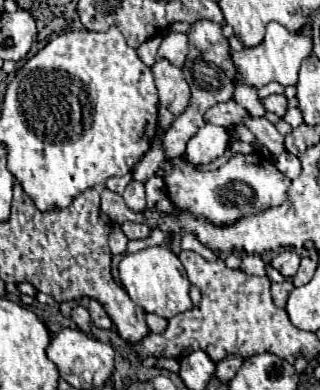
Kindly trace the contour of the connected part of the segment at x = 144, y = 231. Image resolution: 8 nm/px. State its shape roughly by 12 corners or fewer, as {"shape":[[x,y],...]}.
{"shape":[[126,221],[120,225],[128,239],[144,239],[150,227]]}

